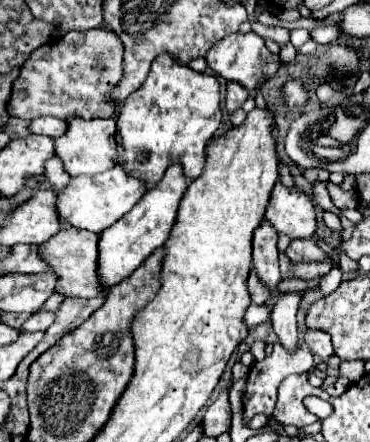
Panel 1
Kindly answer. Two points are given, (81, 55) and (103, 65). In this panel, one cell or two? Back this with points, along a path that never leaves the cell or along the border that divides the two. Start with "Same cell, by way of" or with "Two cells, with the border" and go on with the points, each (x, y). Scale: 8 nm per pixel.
Same cell, by way of (92, 61)

